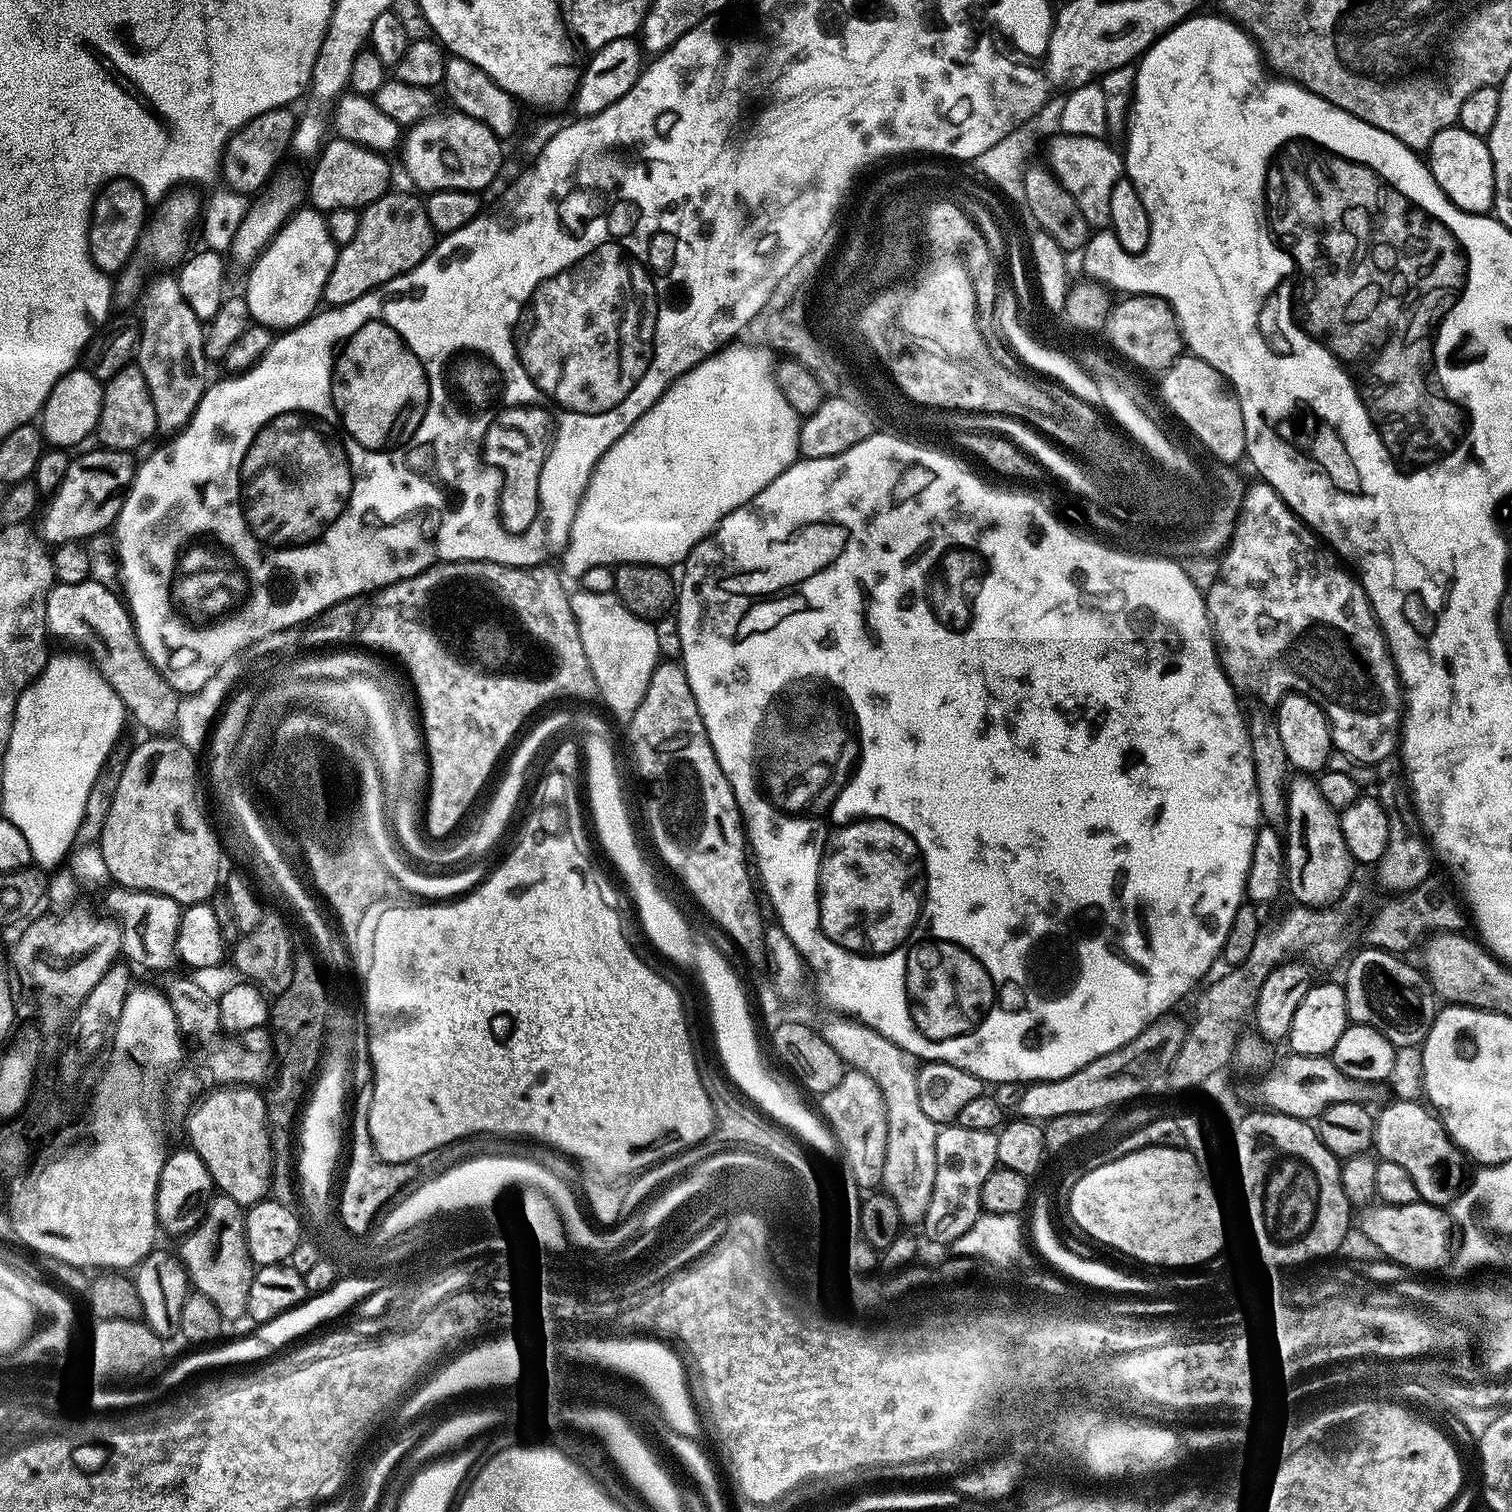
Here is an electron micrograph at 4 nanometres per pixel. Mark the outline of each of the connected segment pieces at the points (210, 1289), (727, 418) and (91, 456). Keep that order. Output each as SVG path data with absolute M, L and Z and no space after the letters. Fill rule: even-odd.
M216 1194L203 1205L202 1215L196 1226L189 1229L178 1249L184 1269L188 1271L191 1287L206 1294L214 1306L218 1306L224 1319L241 1318L248 1314L246 1302L250 1298L250 1282L254 1265L244 1233L245 1209L234 1198ZM216 1196L216 1197L215 1197Z
M736 342L731 346L721 348L719 352L706 357L701 364L694 366L686 375L674 381L662 394L662 398L658 398L658 402L654 402L654 406L650 406L650 410L646 410L646 414L642 414L642 418L638 418L638 422L634 422L634 426L630 426L630 430L626 430L626 434L622 434L622 438L618 438L618 442L610 446L610 450L606 450L606 454L598 461L596 469L592 472L588 489L585 490L584 498L576 511L571 538L568 539L568 546L562 553L565 573L568 571L572 578L579 578L586 570L590 570L590 566L602 566L603 564L609 566L622 564L683 565L694 550L694 546L698 546L698 542L712 535L722 522L722 518L726 518L726 514L738 510L743 504L753 500L759 492L766 490L766 486L770 486L770 482L774 482L774 478L778 478L778 474L782 474L796 463L800 456L802 420L786 402L786 398L782 398L782 392L778 390L772 357L774 357L773 353L767 347L749 346L744 342Z
M96 446L93 452L84 452L73 459L66 470L66 478L56 487L48 509L40 520L38 536L45 545L64 544L67 540L87 541L89 536L111 529L120 513L124 491L136 474L137 461L132 452Z

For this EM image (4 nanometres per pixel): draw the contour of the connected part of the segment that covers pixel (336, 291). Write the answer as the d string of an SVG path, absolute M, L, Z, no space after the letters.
M389 190L384 193L382 198L368 205L360 212L360 222L358 224L358 234L350 238L336 253L334 270L330 270L330 278L326 278L324 287L325 305L340 308L343 304L354 302L362 298L362 294L372 292L380 285L406 274L418 262L422 262L428 257L428 253L434 247L434 233L430 226L430 218L424 209L424 200L421 197L411 196L408 192L395 192Z

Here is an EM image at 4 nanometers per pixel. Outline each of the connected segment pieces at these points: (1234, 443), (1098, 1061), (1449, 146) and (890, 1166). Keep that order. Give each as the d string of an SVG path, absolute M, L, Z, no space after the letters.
M1182 354L1180 364L1165 380L1165 395L1192 428L1211 449L1211 457L1223 465L1236 466L1246 456L1246 434L1242 422L1242 406L1236 401L1236 393L1222 373L1214 370L1210 362L1191 354Z
M1171 1015L1160 1017L1149 1028L1142 1030L1138 1038L1126 1042L1126 1046L1110 1054L1102 1054L1102 1058L1094 1058L1094 1062L1082 1066L1082 1070L1066 1078L1029 1083L1015 1104L1015 1115L1033 1122L1047 1122L1060 1115L1112 1110L1135 1101L1135 1096L1142 1095L1159 1076L1161 1079L1167 1073L1178 1054L1186 1030L1183 1022L1172 1019Z
M1459 126L1444 128L1434 134L1431 146L1426 149L1426 163L1432 176L1448 200L1454 202L1463 212L1488 214L1493 211L1496 202L1496 179L1492 155L1487 139L1475 136Z
M832 1014L824 1025L819 1025L818 1031L820 1036L826 1038L826 1042L830 1042L830 1046L844 1059L849 1069L866 1074L866 1078L874 1078L874 1086L878 1086L882 1094L882 1102L886 1106L886 1162L882 1188L898 1206L901 1221L908 1226L919 1225L926 1214L926 1206L930 1206L930 1194L934 1194L938 1125L922 1111L922 1106L918 1103L918 1082L913 1061L907 1052L894 1042L890 1042L890 1038L882 1038L882 1034L875 1032L870 1026L843 1014Z

